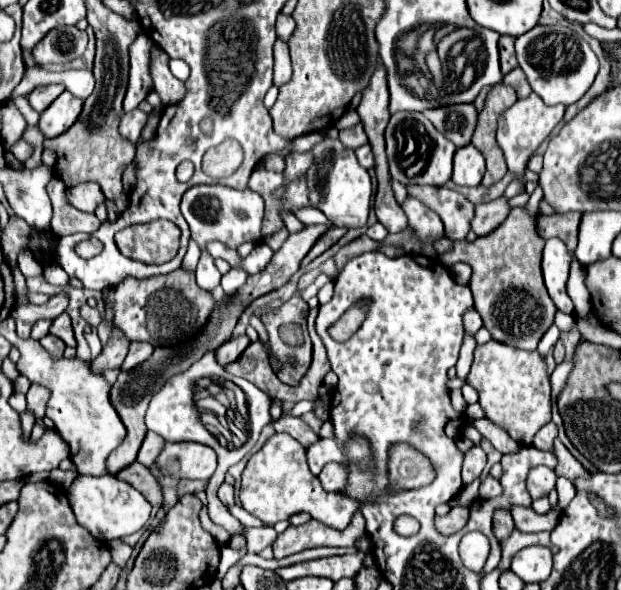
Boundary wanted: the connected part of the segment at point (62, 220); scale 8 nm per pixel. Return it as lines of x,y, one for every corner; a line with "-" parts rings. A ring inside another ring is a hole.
52,178
46,190
52,200
52,232
56,236
66,236
66,234
76,234
76,232
92,234
102,224
94,213
80,212
66,202
64,182
60,178

